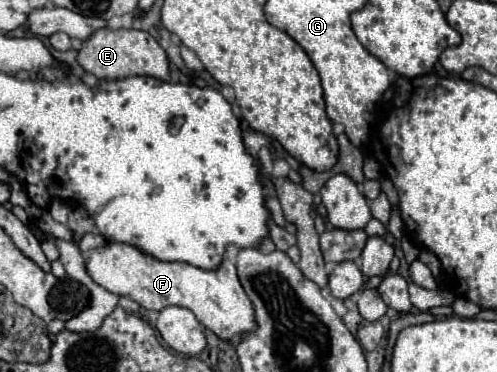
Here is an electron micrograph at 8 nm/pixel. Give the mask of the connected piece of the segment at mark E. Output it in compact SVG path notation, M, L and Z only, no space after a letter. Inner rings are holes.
M98 29L92 33L88 41L82 43L82 49L78 51L78 63L92 75L104 81L116 81L132 75L150 75L160 81L170 81L170 69L168 69L168 57L166 51L158 45L158 41L146 33L136 29Z

